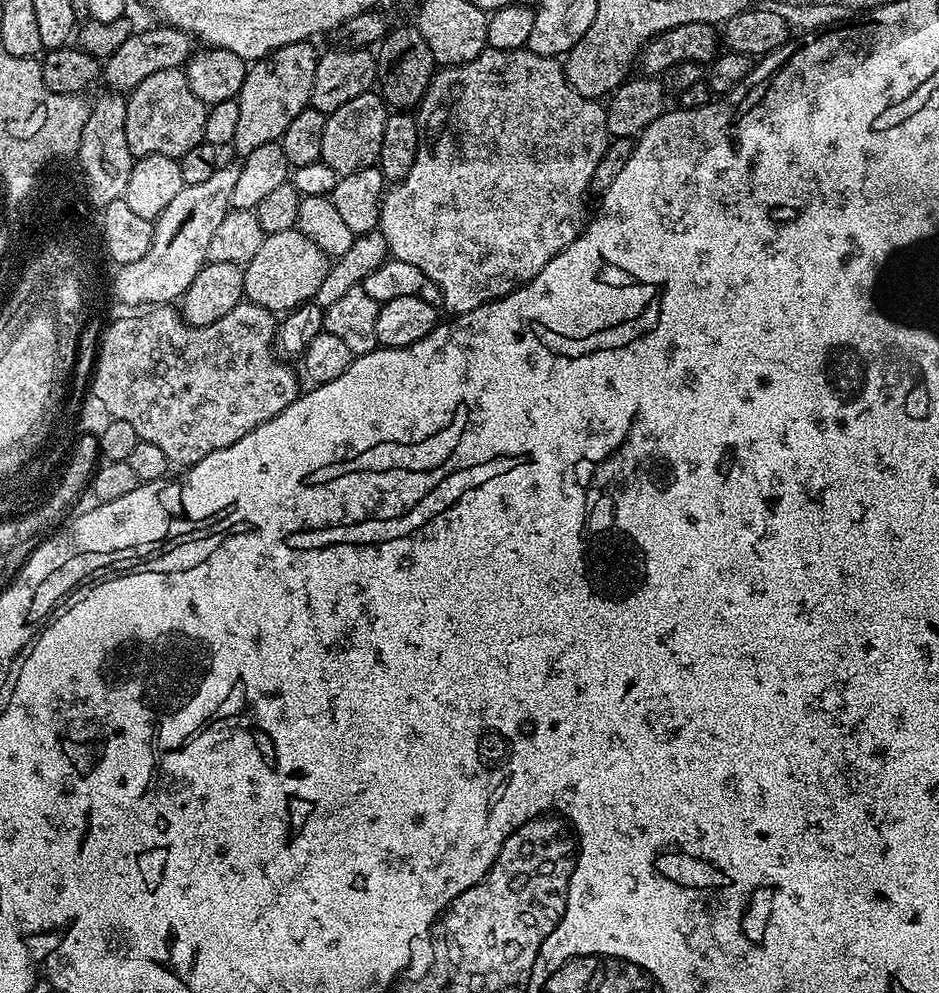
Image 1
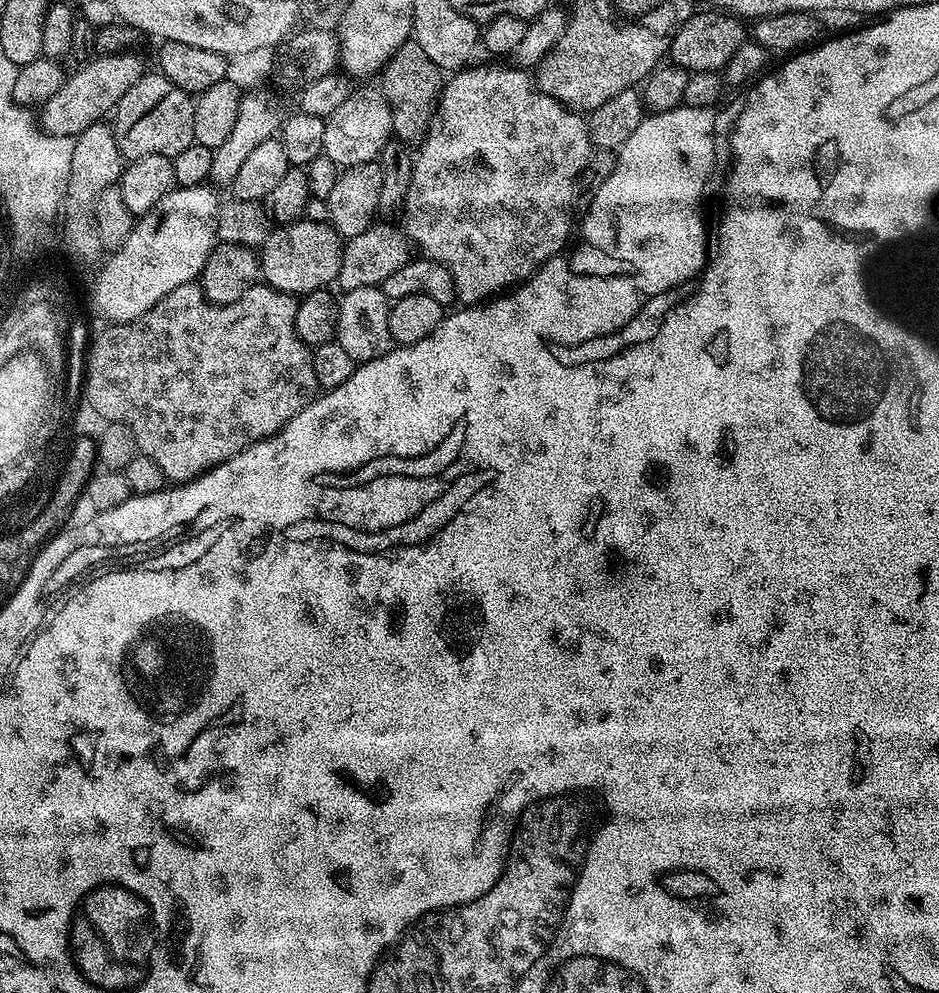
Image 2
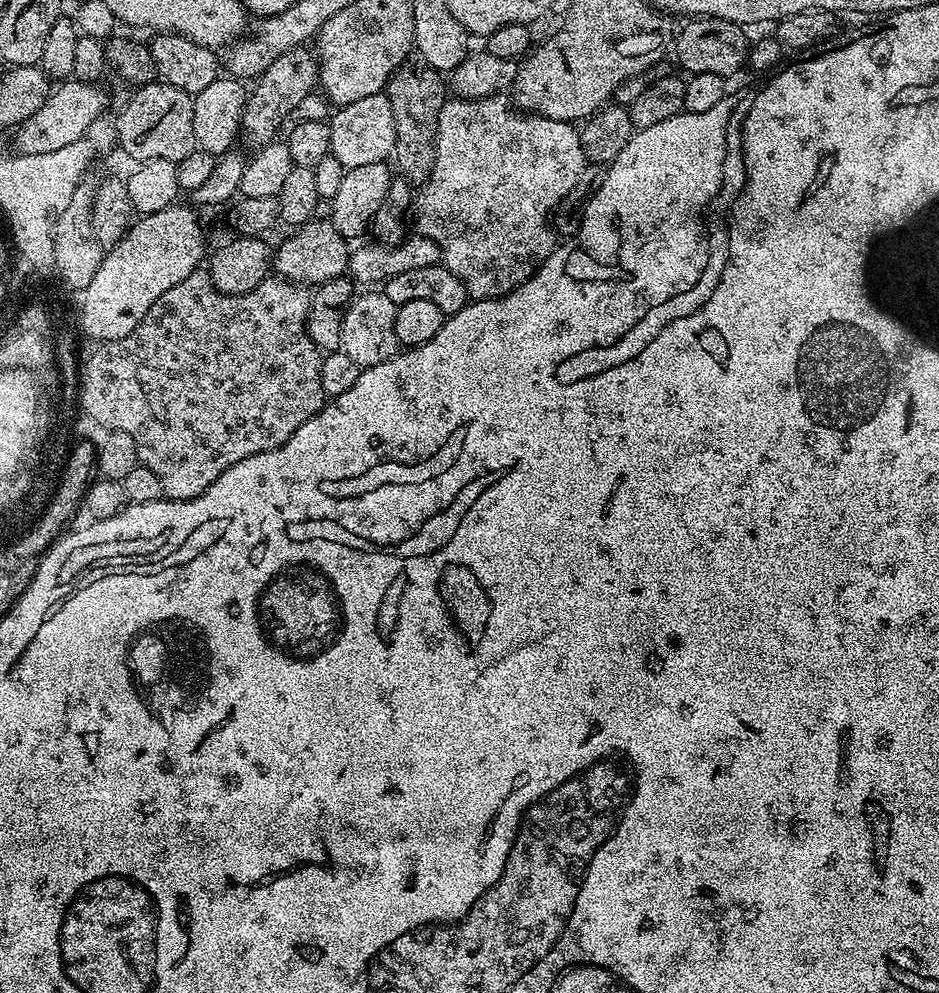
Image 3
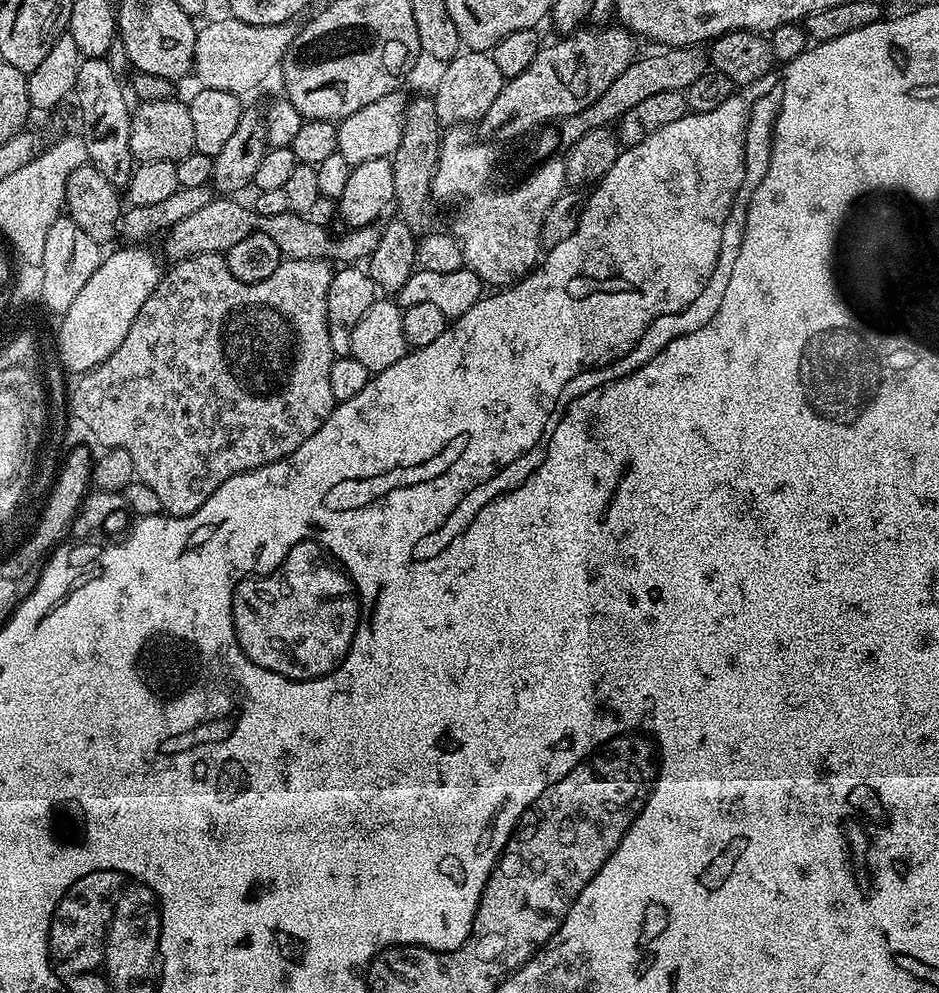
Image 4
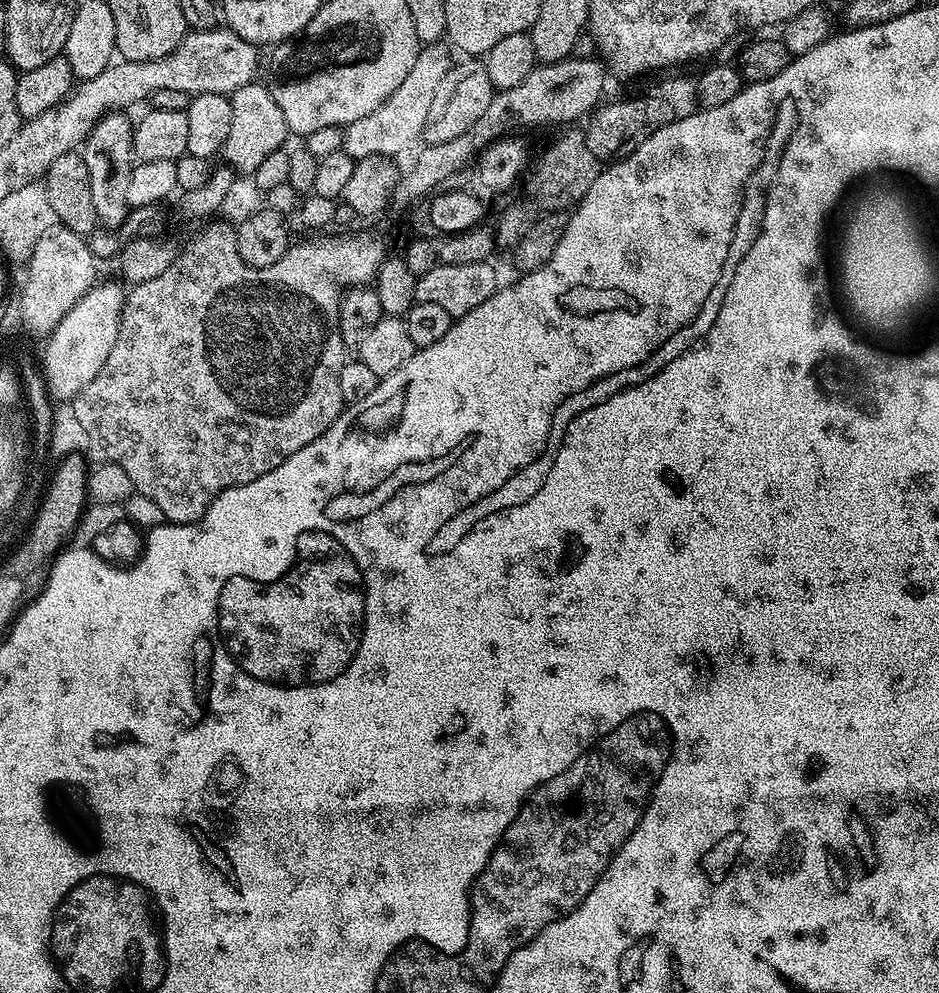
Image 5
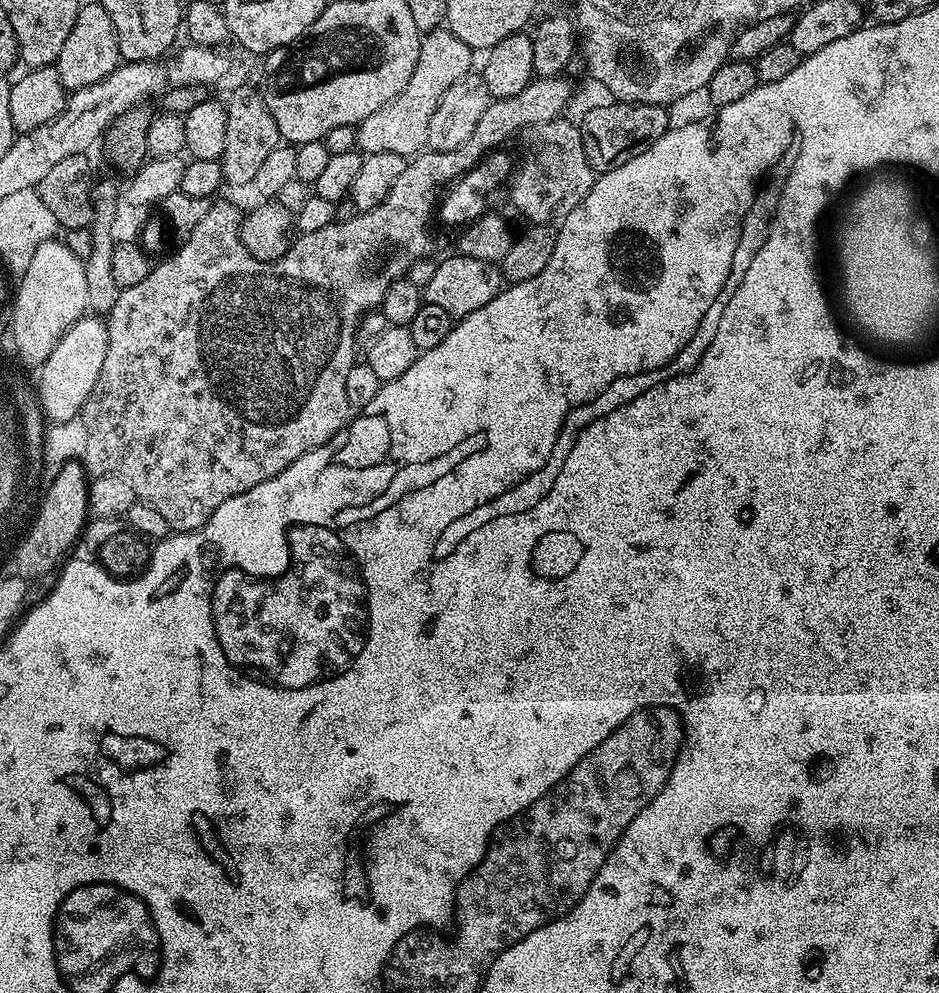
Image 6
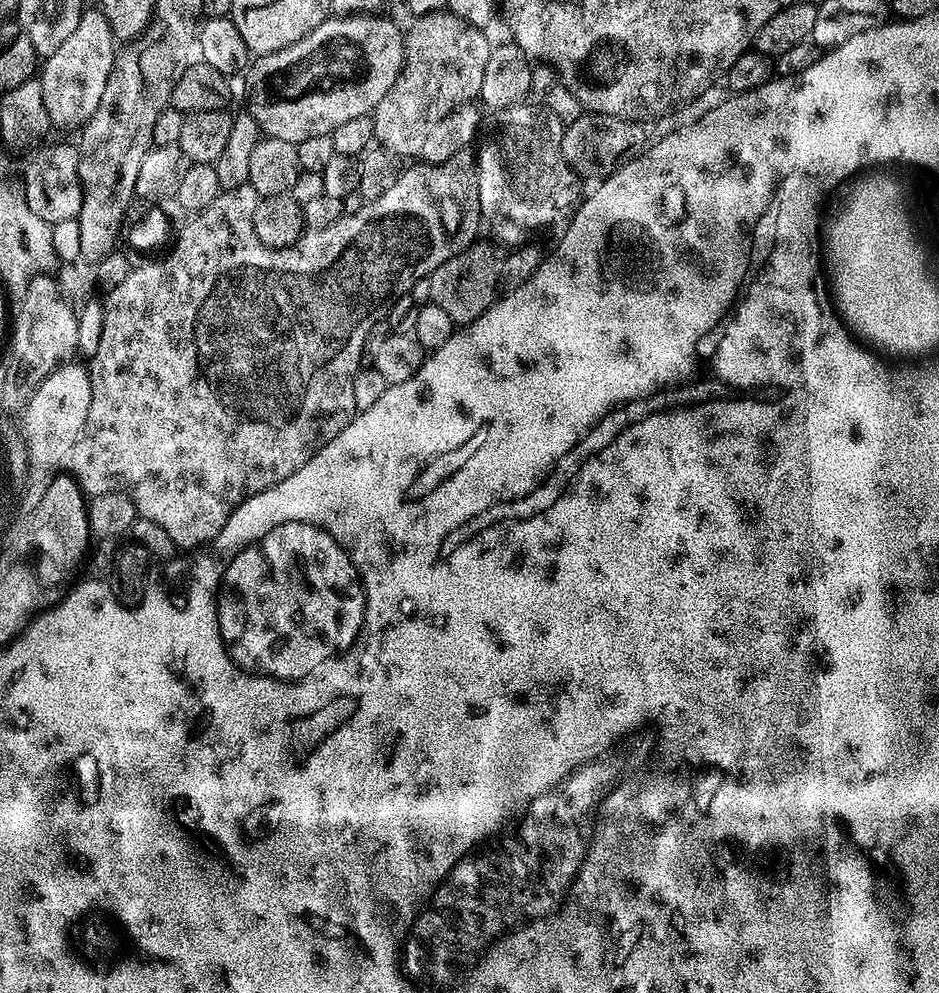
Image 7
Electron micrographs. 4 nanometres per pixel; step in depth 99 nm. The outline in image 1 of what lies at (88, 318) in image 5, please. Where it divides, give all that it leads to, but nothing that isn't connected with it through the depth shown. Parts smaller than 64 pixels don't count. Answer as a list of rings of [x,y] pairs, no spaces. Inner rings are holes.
[[[224,162],[217,166],[208,181],[198,182],[198,186],[185,184],[170,206],[156,216],[150,250],[146,250],[138,262],[125,264],[124,272],[119,273],[120,279],[115,282],[120,295],[135,302],[151,301],[155,306],[168,306],[179,301],[208,259],[210,238],[232,208],[230,194],[237,179],[237,165]]]

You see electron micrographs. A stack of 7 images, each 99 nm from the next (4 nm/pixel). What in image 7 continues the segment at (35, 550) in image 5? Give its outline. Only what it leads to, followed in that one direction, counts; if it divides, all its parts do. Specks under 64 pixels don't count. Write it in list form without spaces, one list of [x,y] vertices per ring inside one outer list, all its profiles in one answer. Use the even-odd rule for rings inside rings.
[[[75,476],[54,477],[30,514],[36,517],[36,544],[40,544],[40,559],[34,562],[36,579],[41,585],[60,584],[79,566],[84,551],[85,556],[89,551],[88,500]]]

